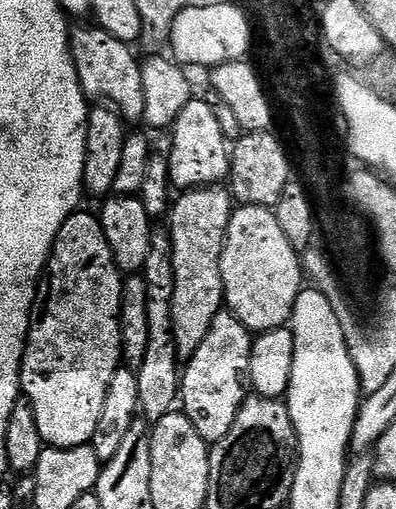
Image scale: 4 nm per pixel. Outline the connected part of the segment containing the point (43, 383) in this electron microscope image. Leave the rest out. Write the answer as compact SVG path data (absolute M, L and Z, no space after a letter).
M85 209L74 211L49 254L49 264L37 289L37 300L29 318L29 339L21 362L21 390L35 413L39 437L50 447L84 447L92 444L103 401L107 401L107 385L122 366L121 354L121 284L123 272L117 266L107 245L103 225L96 214L88 215Z

